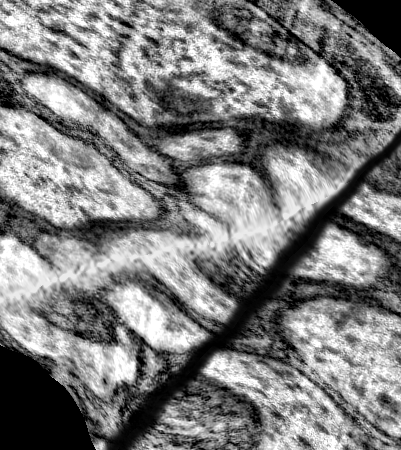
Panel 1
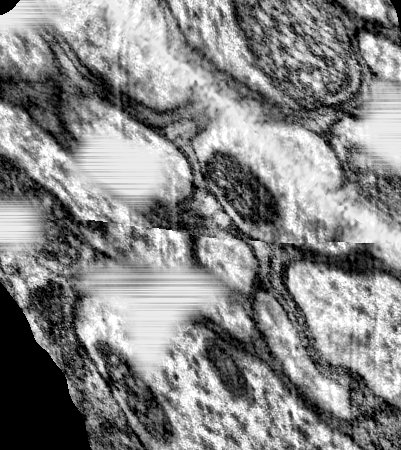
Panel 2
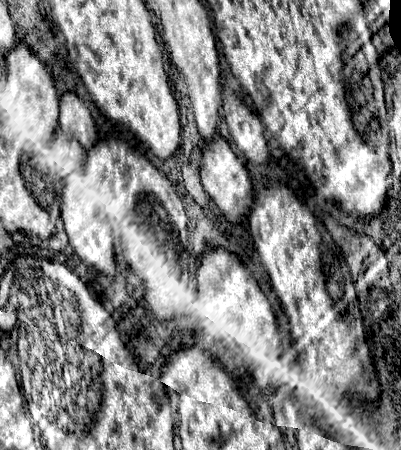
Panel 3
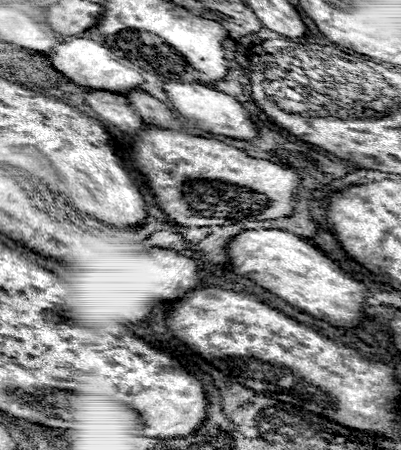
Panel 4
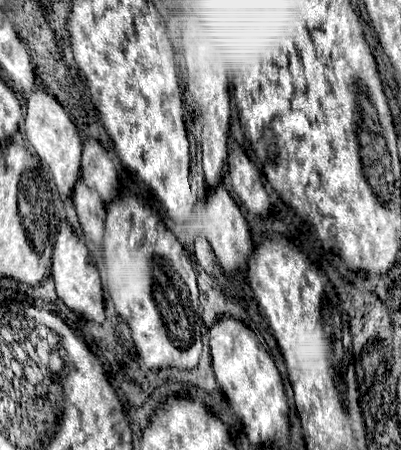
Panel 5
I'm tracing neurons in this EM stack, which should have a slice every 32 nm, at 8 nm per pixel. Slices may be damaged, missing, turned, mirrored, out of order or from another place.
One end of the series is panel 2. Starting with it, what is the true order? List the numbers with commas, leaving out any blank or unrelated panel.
2, 1, 4, 5, 3

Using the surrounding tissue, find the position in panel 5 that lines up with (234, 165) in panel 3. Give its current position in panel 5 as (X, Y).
(233, 211)

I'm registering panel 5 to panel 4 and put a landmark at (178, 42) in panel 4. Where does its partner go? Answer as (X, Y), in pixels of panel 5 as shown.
(17, 241)

